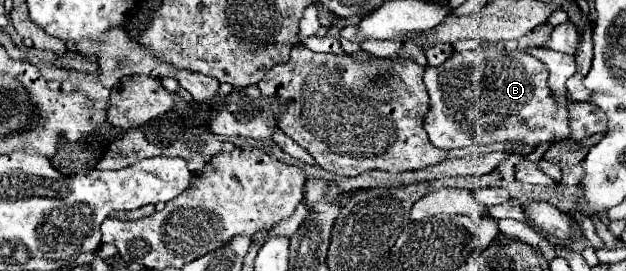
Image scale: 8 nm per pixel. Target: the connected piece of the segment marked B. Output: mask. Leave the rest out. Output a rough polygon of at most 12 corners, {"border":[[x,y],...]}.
{"border":[[528,53],[426,67],[440,149],[570,137],[568,105]]}

